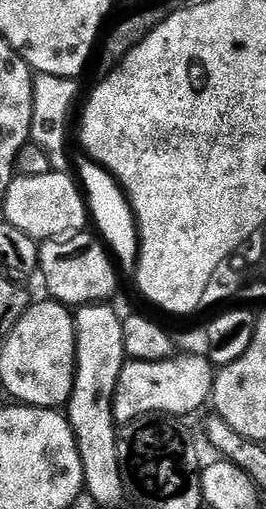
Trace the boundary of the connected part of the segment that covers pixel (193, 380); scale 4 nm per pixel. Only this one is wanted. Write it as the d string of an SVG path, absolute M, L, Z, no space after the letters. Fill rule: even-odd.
M172 354L166 360L128 359L113 382L115 393L109 396L111 418L116 425L127 426L144 418L187 416L210 401L215 374L213 365L198 354Z

